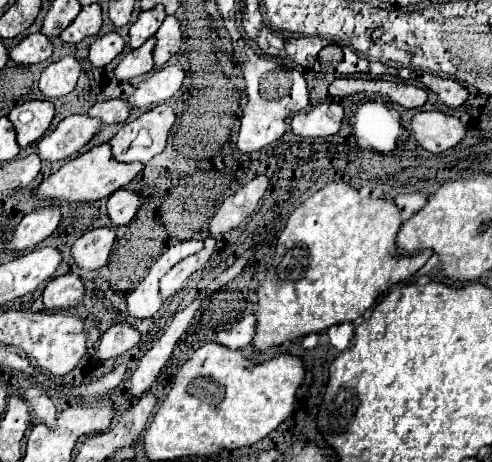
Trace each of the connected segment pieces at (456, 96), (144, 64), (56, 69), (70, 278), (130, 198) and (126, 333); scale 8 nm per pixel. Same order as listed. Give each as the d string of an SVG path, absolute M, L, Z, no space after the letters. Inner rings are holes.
M420 74L418 82L422 86L426 86L428 90L432 90L450 108L462 106L464 100L468 98L468 90L458 80L452 80L452 78L440 78L434 74Z
M148 38L140 48L130 50L120 60L120 64L114 68L114 76L118 80L130 80L130 78L148 74L154 68L154 62L152 62L152 48L154 48L154 44L156 44L156 40Z
M66 56L58 62L48 64L42 74L40 74L40 82L38 88L46 98L60 98L66 96L74 90L76 80L80 76L80 64L74 56Z
M68 272L48 282L44 288L44 306L48 310L68 310L74 308L84 294L84 286L78 274Z
M116 190L110 198L108 198L108 216L110 222L114 226L124 226L128 224L134 216L136 210L140 206L140 196L136 192L130 190Z
M116 324L112 326L102 338L100 338L100 346L96 350L96 358L100 362L112 360L122 356L126 350L130 350L132 346L136 346L140 340L140 332L136 332L130 324Z

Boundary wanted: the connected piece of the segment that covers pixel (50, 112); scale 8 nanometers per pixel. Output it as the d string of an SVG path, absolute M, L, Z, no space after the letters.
M28 100L8 114L8 120L16 128L20 148L26 148L32 142L40 140L48 130L52 118L54 118L54 106L48 100Z

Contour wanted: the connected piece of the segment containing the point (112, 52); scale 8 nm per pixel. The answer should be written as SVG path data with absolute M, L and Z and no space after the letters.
M108 32L90 44L88 58L94 66L106 66L122 52L122 48L124 48L124 40L116 32Z

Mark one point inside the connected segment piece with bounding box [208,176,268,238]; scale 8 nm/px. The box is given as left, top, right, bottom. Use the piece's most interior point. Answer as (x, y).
(235, 208)

